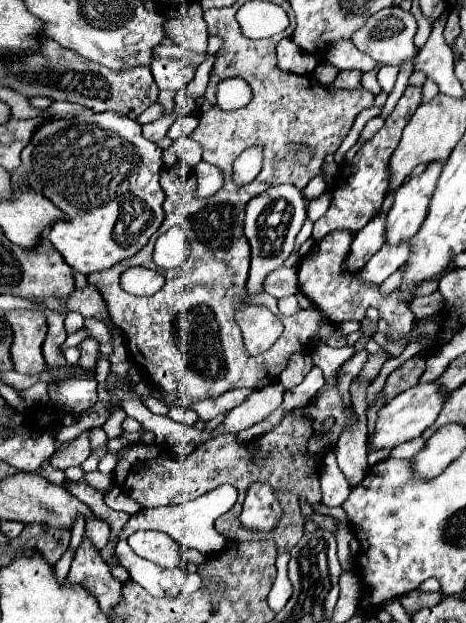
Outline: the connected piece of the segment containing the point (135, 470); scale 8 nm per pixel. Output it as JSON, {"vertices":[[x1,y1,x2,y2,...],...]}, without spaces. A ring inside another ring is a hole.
{"vertices":[[337,385,329,387,325,391,319,391,317,397,309,403,309,407,301,407,297,411,291,411,285,415,285,419,267,433,267,437,261,437,259,441,241,443,237,435,219,435,213,441,207,441,199,445,187,459,171,457,169,453,163,453,157,445,127,445,117,457,121,459,115,469,115,481,117,485,125,487,129,495,143,507,161,507,161,505,179,505,189,499,201,497,207,491,213,491,215,487,229,483,239,491,237,503,227,511,227,515,221,515,215,521,215,529,233,541,253,541,253,539,273,539,279,545,279,551,291,551,297,541,303,537,303,515,299,509,299,497,303,495,309,503,321,501,321,489,319,489,319,475,315,475,315,469,321,465,321,457,335,449,335,443,341,435,341,431,347,425,353,425,357,417,353,415,353,409,345,409,341,403,341,397,337,393],[327,417,335,417,333,431,329,431,323,423],[249,483,267,483,273,493,277,495,277,501,281,503,283,517,277,525,277,533,262,533,259,531,245,531,241,527,239,515,241,505,245,501,245,491,249,489]]}

